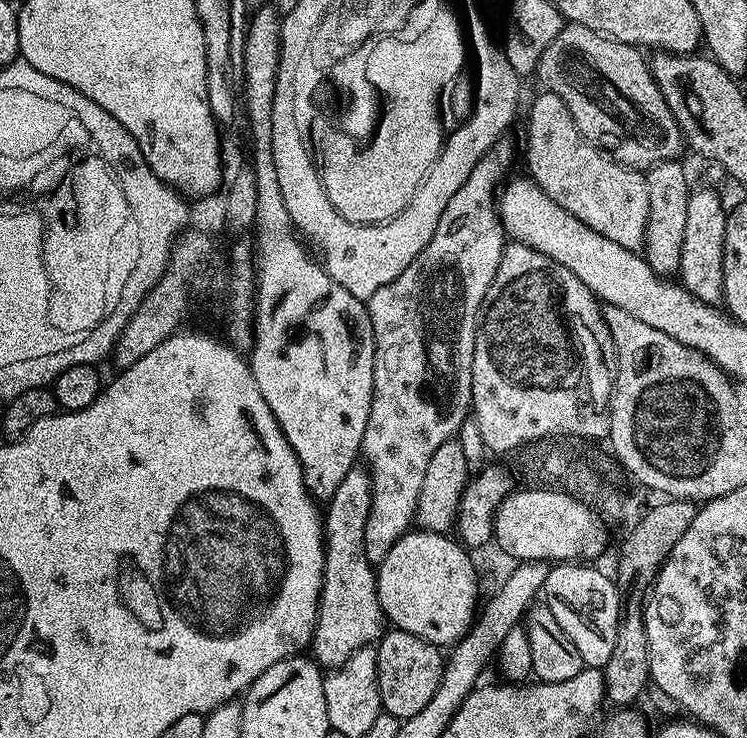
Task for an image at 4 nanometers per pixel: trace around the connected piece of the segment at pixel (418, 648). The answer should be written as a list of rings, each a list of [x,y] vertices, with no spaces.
[[[392,628],[380,637],[375,650],[381,709],[394,714],[394,718],[402,722],[414,718],[414,714],[418,714],[418,710],[424,709],[426,702],[434,698],[440,685],[442,670],[446,663],[441,649],[429,640],[403,632],[400,628]]]

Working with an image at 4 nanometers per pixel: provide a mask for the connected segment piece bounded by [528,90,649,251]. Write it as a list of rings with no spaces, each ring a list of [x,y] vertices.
[[[547,90],[528,112],[528,172],[544,193],[598,234],[632,251],[643,247],[649,199],[639,169],[627,168],[582,138],[566,102]]]

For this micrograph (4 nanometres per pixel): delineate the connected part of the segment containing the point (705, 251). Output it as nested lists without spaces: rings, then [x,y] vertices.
[[[712,188],[691,193],[686,206],[686,234],[682,234],[679,283],[702,302],[719,305],[724,298],[724,243],[728,212],[720,196]]]

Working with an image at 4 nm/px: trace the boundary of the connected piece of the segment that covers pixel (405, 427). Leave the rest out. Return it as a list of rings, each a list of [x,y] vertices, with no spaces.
[[[508,138],[494,142],[478,166],[470,170],[470,178],[466,178],[458,194],[450,198],[442,222],[438,222],[438,230],[434,230],[434,238],[426,242],[426,250],[422,250],[422,254],[418,254],[418,258],[414,258],[414,262],[394,278],[394,282],[382,286],[382,290],[375,292],[366,302],[368,320],[372,323],[370,340],[374,345],[374,382],[370,418],[366,422],[360,456],[372,477],[372,505],[366,518],[364,545],[366,558],[373,566],[381,564],[386,554],[390,554],[394,542],[413,527],[422,478],[426,478],[426,466],[430,466],[434,450],[438,450],[442,442],[453,439],[462,422],[470,416],[478,317],[490,290],[490,282],[494,282],[494,274],[498,274],[506,243],[506,233],[500,225],[498,186],[505,183],[515,156],[516,148]]]

